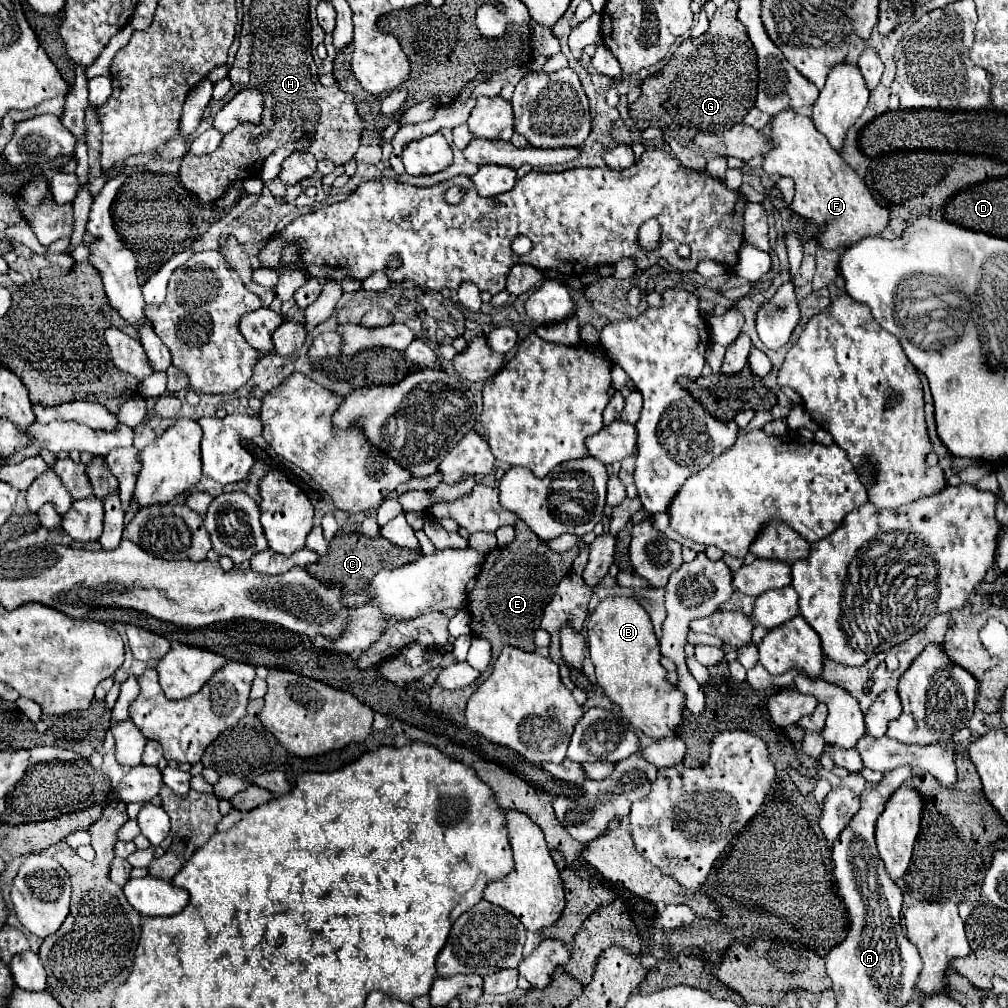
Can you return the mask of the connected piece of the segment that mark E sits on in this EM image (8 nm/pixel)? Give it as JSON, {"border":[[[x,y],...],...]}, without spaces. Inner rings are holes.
{"border":[[[516,523],[516,539],[512,545],[486,555],[476,585],[468,593],[466,609],[470,613],[472,635],[486,639],[492,645],[492,655],[498,655],[506,645],[520,647],[522,651],[536,649],[534,633],[540,627],[548,597],[552,599],[558,583],[570,573],[570,555],[576,555],[576,547],[556,553],[548,549],[526,523]]]}

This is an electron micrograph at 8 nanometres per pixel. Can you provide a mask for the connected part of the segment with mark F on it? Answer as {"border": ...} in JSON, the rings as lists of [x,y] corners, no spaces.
{"border":[[[784,109],[784,113],[778,113],[772,119],[772,131],[770,131],[770,151],[762,153],[762,169],[768,175],[780,175],[780,177],[792,177],[796,183],[796,195],[794,195],[794,205],[792,209],[796,213],[800,213],[802,217],[812,219],[814,223],[824,225],[822,233],[816,235],[814,239],[818,241],[818,245],[826,247],[826,249],[842,249],[848,247],[864,237],[870,235],[880,235],[880,231],[886,227],[888,223],[888,209],[880,207],[874,197],[870,195],[868,187],[864,185],[864,181],[846,165],[846,161],[840,157],[840,153],[826,141],[826,137],[822,137],[822,133],[818,133],[814,129],[814,121],[806,115],[796,113],[794,109]]]}

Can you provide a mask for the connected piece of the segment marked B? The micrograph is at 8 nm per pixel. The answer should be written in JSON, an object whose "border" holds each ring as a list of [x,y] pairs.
{"border":[[[606,597],[588,617],[586,629],[590,637],[590,659],[604,695],[620,707],[620,713],[634,729],[650,739],[660,741],[674,737],[682,725],[686,695],[666,679],[666,669],[660,663],[658,639],[644,607],[630,597]]]}

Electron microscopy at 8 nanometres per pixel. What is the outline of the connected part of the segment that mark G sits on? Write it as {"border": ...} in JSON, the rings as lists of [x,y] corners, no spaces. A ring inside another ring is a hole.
{"border":[[[728,1],[710,19],[710,29],[700,37],[688,37],[680,43],[672,59],[656,73],[642,81],[640,97],[630,105],[630,117],[636,121],[660,121],[684,141],[692,141],[698,133],[722,133],[736,123],[742,123],[756,101],[756,53],[746,35],[746,29],[736,19],[736,3]]]}

